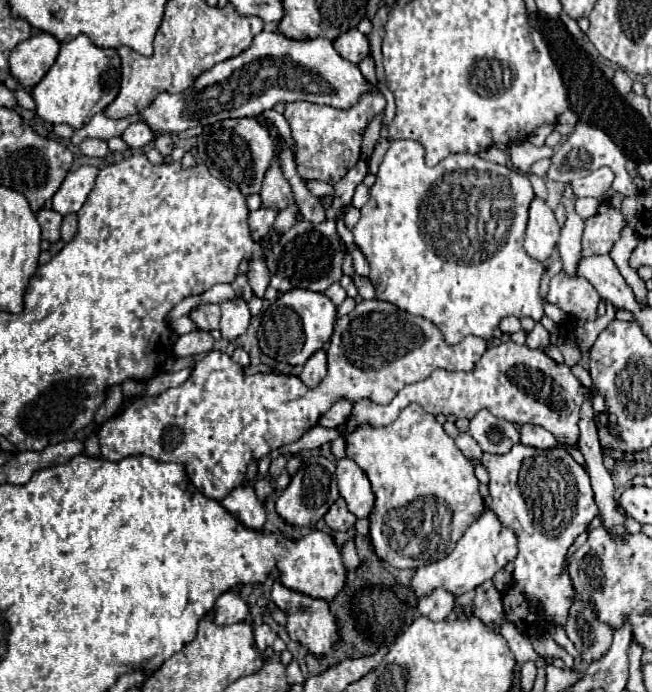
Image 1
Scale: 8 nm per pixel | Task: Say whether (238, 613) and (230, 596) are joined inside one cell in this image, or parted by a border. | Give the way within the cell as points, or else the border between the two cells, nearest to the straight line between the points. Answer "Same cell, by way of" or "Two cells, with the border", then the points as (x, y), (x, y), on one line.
Same cell, by way of (240, 612)

